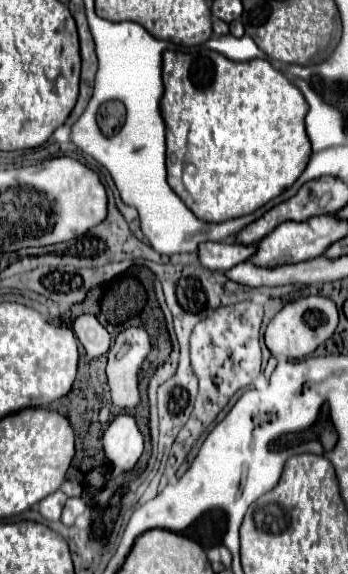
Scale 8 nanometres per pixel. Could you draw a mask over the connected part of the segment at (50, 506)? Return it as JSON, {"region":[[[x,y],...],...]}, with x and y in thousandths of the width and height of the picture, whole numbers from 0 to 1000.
{"region":[[[161,855],[149,862],[138,862],[132,869],[115,873],[115,897],[138,908],[172,908],[172,897],[178,897],[178,887],[184,887],[184,876],[190,876],[190,862],[184,855]]]}

